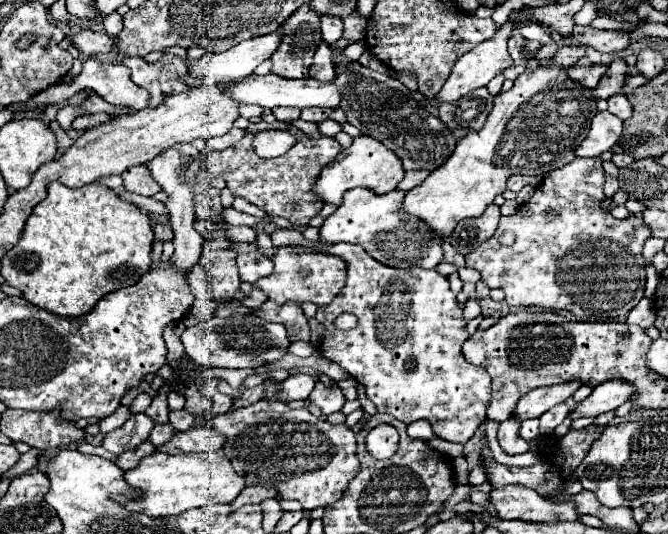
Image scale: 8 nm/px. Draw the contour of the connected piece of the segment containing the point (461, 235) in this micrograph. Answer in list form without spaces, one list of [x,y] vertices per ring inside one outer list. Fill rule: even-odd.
[[[488,205],[486,211],[480,217],[472,219],[462,219],[452,235],[448,237],[448,243],[460,253],[468,255],[476,247],[480,247],[486,239],[490,239],[498,227],[500,221],[500,207]]]

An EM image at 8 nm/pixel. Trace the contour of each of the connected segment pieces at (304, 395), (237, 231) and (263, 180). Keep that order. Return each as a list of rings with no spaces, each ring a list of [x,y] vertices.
[[[294,375],[294,377],[288,377],[286,381],[282,381],[282,391],[276,393],[276,387],[266,381],[268,385],[268,393],[266,393],[266,399],[278,399],[278,401],[294,401],[294,399],[308,399],[310,391],[314,389],[314,377],[312,375]]]
[[[226,223],[226,227],[228,227],[230,239],[236,241],[236,243],[252,243],[252,241],[256,241],[256,229],[252,229],[252,227],[232,227],[228,223]]]
[[[262,120],[256,124],[250,123],[245,129],[246,135],[232,147],[228,147],[224,151],[210,149],[210,155],[206,159],[208,171],[212,177],[222,175],[226,181],[226,187],[232,191],[234,197],[246,199],[248,203],[260,207],[268,215],[284,217],[284,219],[292,221],[296,227],[298,225],[306,227],[310,223],[310,219],[316,217],[324,205],[322,199],[318,199],[314,195],[312,185],[318,181],[322,167],[326,167],[328,163],[332,163],[336,159],[336,155],[340,153],[340,145],[336,143],[334,137],[310,139],[302,131],[296,131],[296,137],[300,137],[300,141],[286,155],[276,157],[276,159],[260,159],[252,149],[254,135],[248,134],[256,134],[275,128],[275,126],[281,126],[281,122],[275,121],[273,124],[268,124]]]

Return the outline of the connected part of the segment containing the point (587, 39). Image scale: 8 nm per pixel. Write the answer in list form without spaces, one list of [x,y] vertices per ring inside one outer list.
[[[588,27],[586,33],[578,37],[578,41],[602,53],[620,53],[620,51],[626,51],[632,43],[626,31],[598,31],[592,27]]]

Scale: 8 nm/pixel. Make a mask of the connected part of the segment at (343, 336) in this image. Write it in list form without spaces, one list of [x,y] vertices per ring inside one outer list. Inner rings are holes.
[[[334,243],[326,249],[330,255],[338,255],[348,263],[346,287],[326,307],[318,307],[316,319],[326,327],[320,345],[322,357],[338,363],[358,383],[366,387],[368,399],[380,413],[388,413],[402,423],[410,425],[418,419],[426,419],[432,425],[436,437],[450,443],[468,443],[476,429],[486,421],[486,409],[490,405],[490,375],[484,367],[470,365],[462,355],[462,343],[470,337],[466,331],[464,307],[450,291],[448,279],[438,271],[420,267],[394,269],[372,259],[360,245]],[[352,313],[358,317],[358,325],[350,331],[338,329],[336,317]]]

